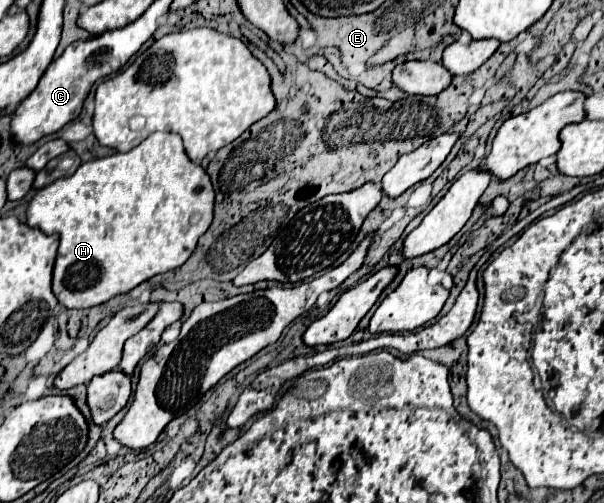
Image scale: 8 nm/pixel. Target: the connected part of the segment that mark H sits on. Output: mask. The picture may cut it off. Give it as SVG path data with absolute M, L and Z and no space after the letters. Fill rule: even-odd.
M153 132L129 152L83 162L73 176L57 178L37 190L27 206L25 224L45 234L59 232L61 244L53 266L53 294L65 308L91 308L133 290L155 274L185 264L199 236L211 224L213 200L215 192L209 174L187 158L181 138L169 132Z

